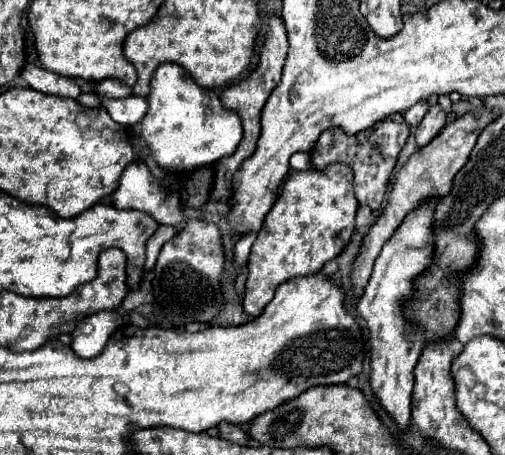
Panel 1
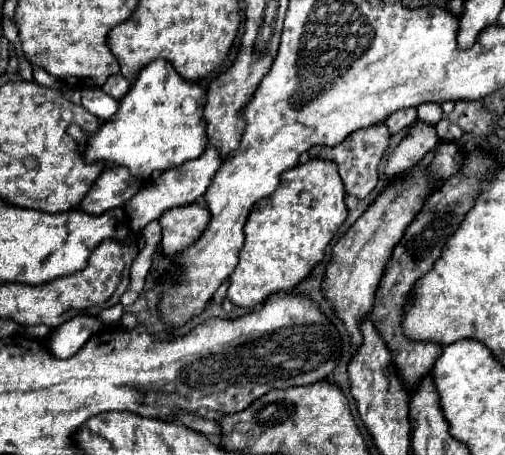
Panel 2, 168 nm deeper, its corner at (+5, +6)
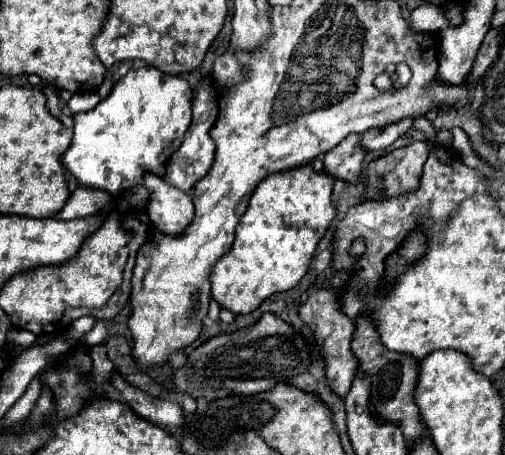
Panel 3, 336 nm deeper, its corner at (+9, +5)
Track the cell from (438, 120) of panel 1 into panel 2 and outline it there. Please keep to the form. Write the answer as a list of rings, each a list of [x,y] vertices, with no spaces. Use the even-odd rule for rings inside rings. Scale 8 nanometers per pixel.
[[[417,120],[409,134],[401,140],[401,144],[393,150],[389,162],[387,162],[387,176],[393,180],[397,176],[403,176],[411,166],[415,166],[435,144],[439,142],[439,136],[435,132],[435,126]]]

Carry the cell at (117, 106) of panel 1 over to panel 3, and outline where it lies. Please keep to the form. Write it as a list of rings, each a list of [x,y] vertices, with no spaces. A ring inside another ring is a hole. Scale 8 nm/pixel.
[[[93,91],[93,93],[75,93],[67,105],[71,109],[71,113],[85,113],[85,111],[91,111],[93,107],[97,107],[97,103],[101,101],[101,97]]]

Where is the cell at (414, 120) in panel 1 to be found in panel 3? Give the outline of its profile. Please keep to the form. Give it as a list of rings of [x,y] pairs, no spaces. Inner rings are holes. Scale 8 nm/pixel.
[[[401,119],[401,121],[395,121],[383,129],[377,129],[377,131],[367,131],[361,135],[361,141],[359,145],[365,149],[365,151],[379,151],[379,149],[385,149],[389,147],[393,141],[397,141],[403,133],[407,133],[407,129],[411,127],[411,119]]]

